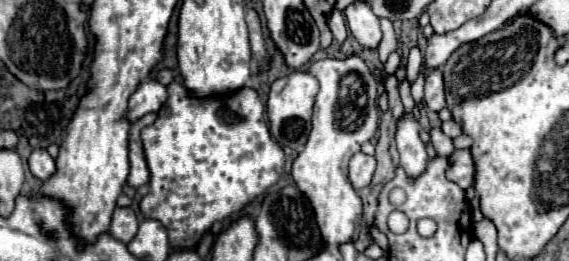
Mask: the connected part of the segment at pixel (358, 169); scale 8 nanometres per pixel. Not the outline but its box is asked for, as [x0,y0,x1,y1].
[349,153,375,189]

